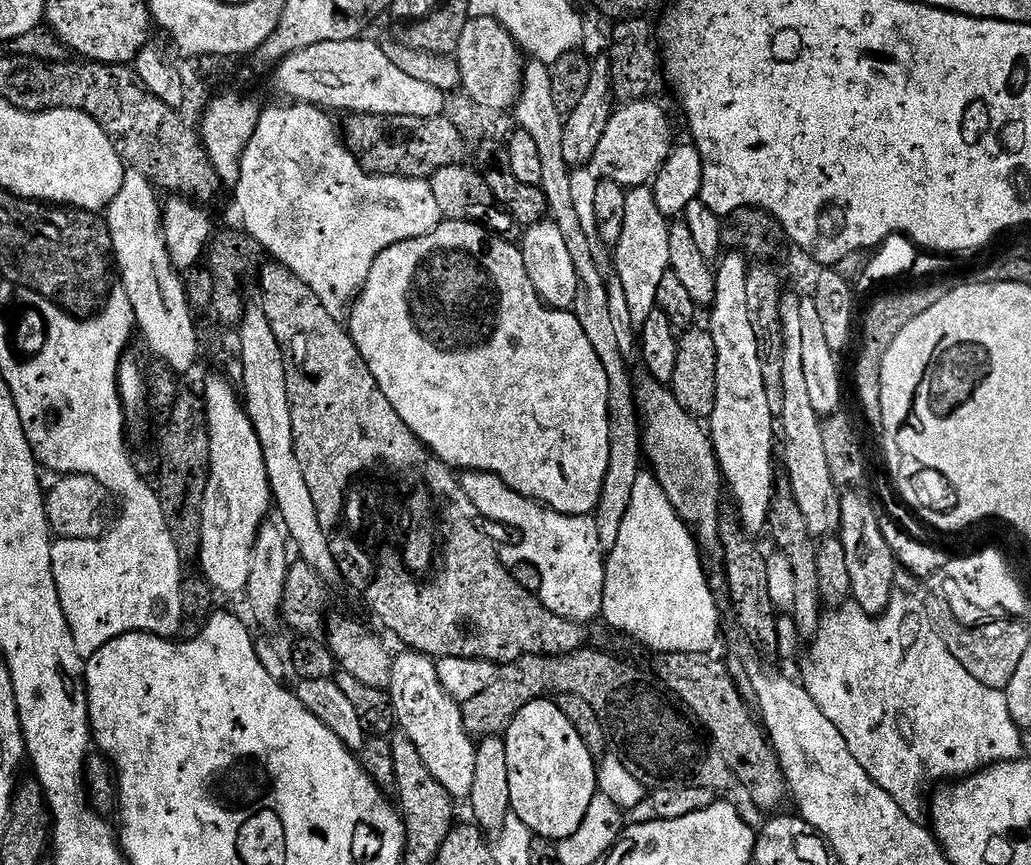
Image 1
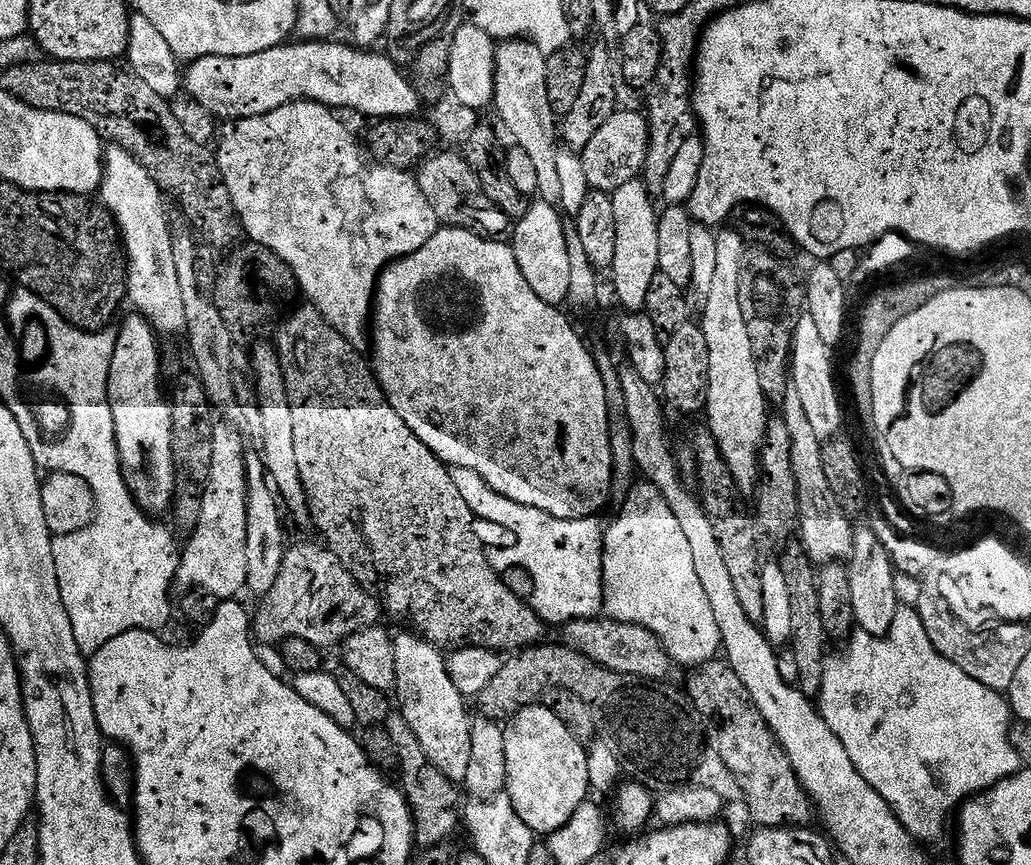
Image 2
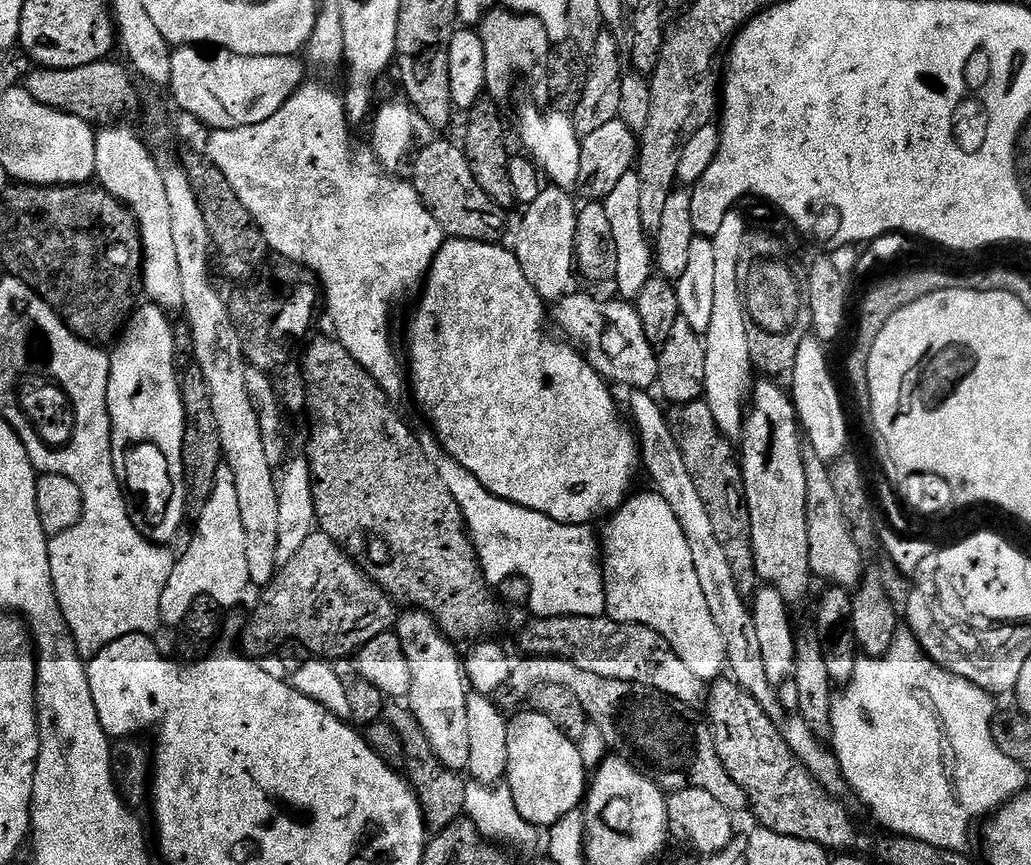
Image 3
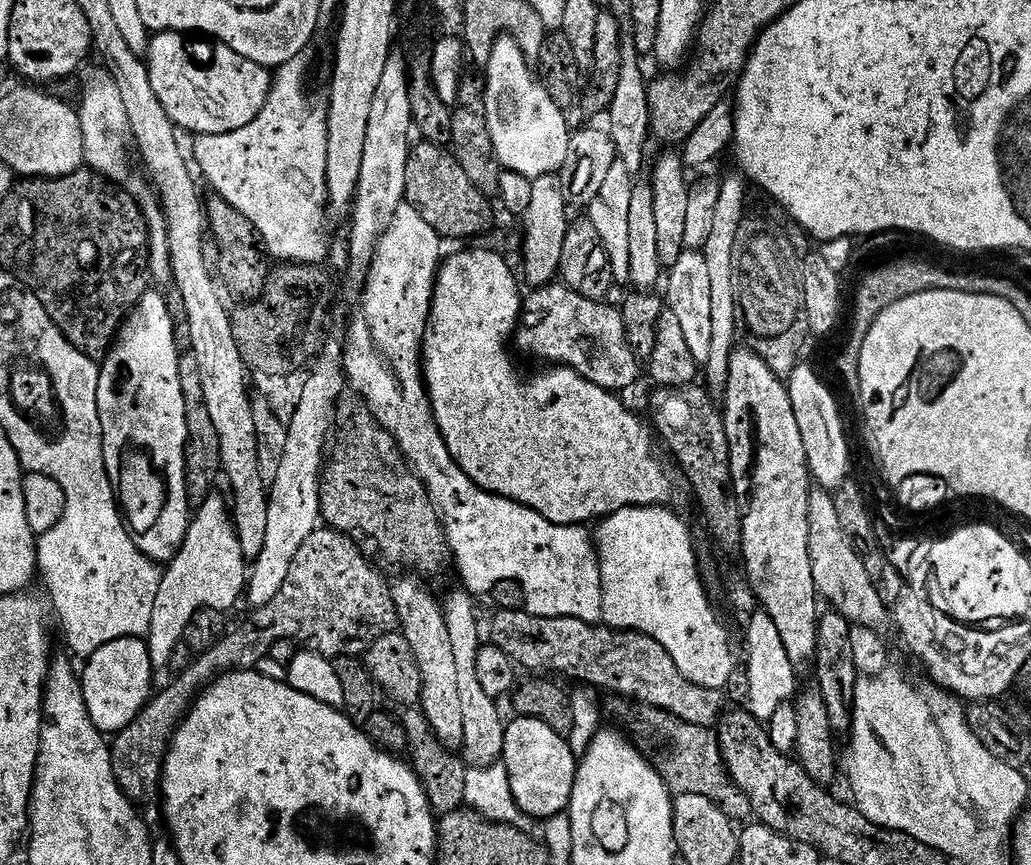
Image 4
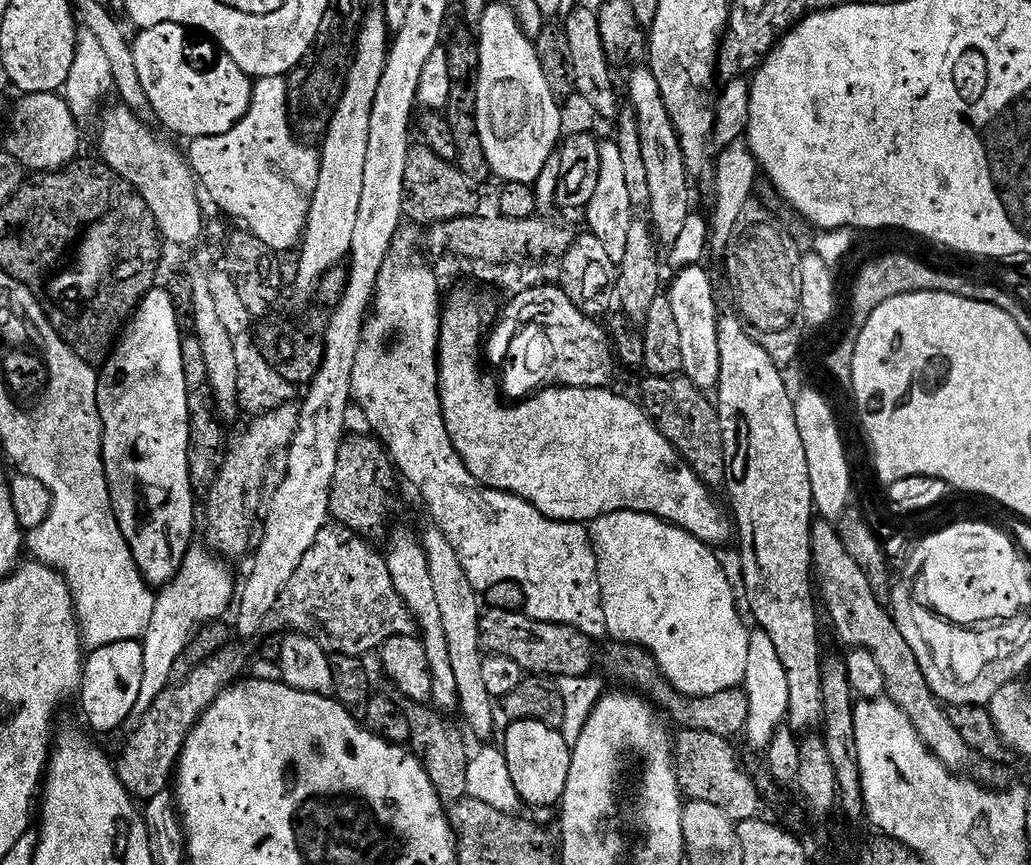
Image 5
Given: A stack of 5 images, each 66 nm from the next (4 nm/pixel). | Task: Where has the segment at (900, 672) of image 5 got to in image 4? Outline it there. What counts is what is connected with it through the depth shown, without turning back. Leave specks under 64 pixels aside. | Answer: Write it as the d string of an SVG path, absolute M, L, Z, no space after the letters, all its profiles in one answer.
M819 486L810 494L810 570L814 574L814 586L821 601L829 600L831 611L837 612L852 626L884 630L890 624L890 608L885 597L874 590L870 574L866 574L864 557L846 538L842 521L838 519L836 501L831 491Z

